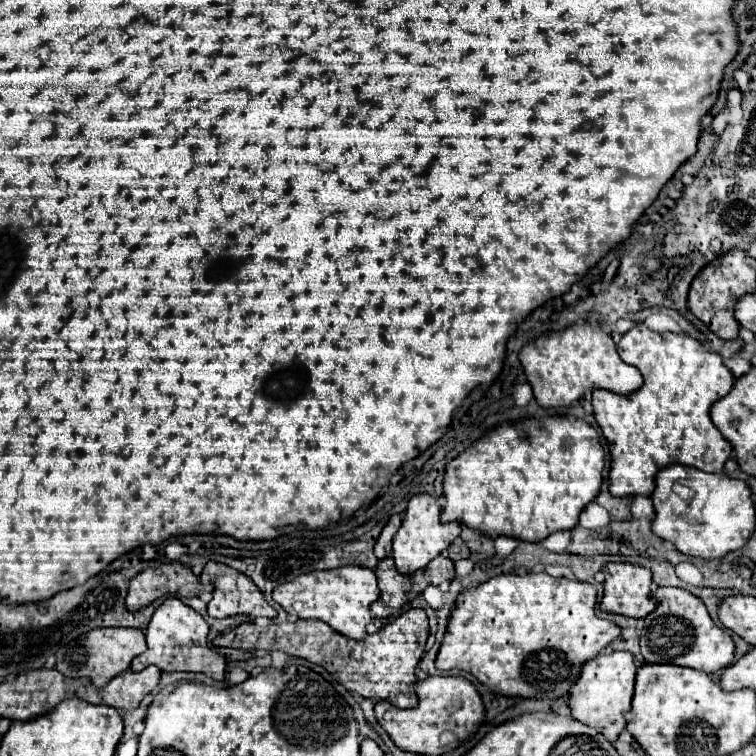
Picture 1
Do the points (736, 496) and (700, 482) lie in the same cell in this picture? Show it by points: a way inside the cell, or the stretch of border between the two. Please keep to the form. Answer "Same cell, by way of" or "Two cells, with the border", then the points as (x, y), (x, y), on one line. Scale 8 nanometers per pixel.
Same cell, by way of (711, 482)

